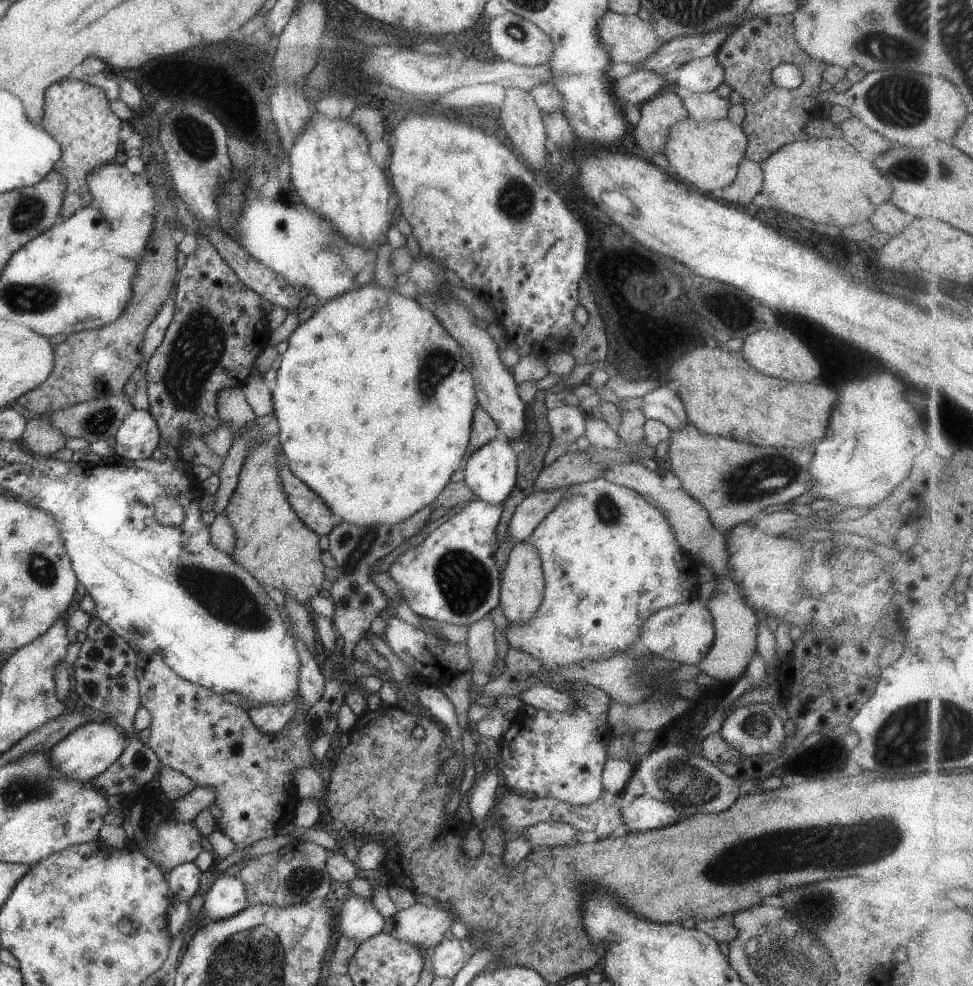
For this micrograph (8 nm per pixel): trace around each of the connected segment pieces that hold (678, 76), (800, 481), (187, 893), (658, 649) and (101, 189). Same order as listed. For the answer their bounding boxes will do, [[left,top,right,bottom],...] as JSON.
[[672,54,725,94],[666,422,814,530],[168,862,202,902],[637,597,715,665],[88,162,158,264]]

